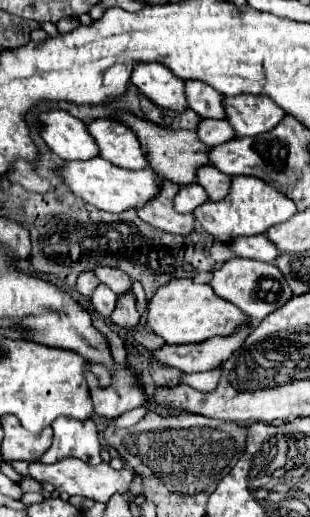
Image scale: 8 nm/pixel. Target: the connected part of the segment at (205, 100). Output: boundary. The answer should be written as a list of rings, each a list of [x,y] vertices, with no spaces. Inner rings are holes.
[[[184,80],[184,88],[186,88],[188,108],[200,114],[200,118],[224,118],[222,96],[214,92],[214,88],[192,80]]]

